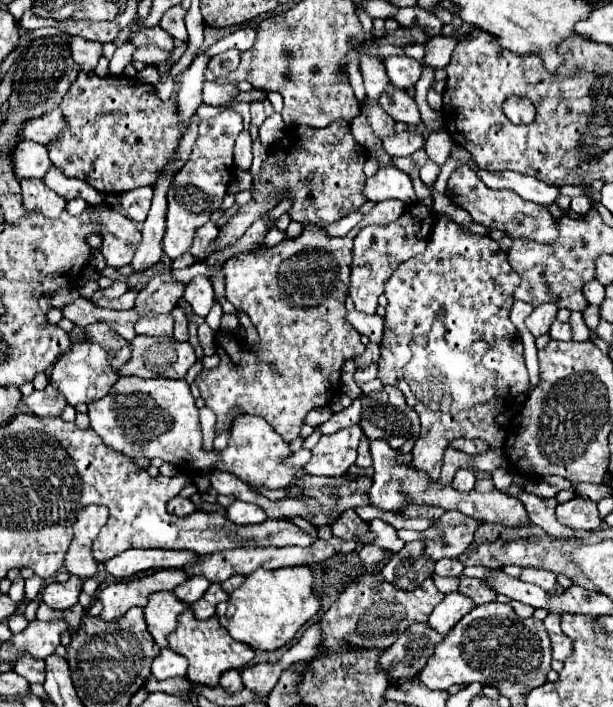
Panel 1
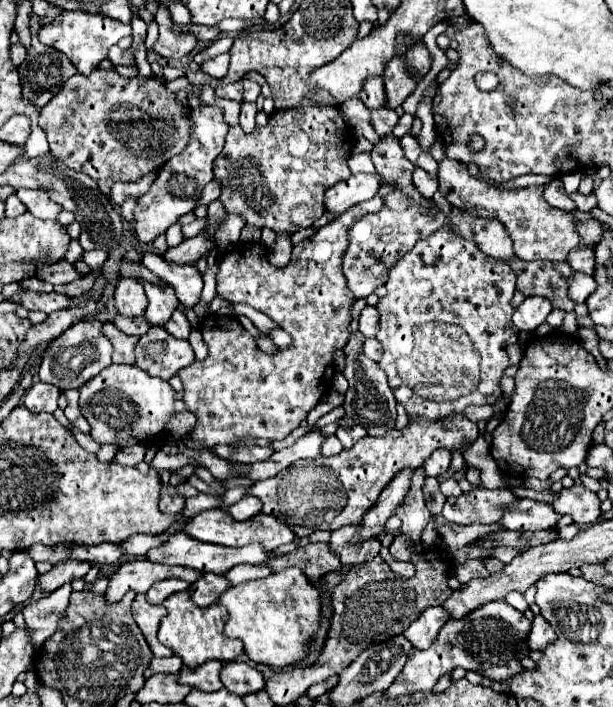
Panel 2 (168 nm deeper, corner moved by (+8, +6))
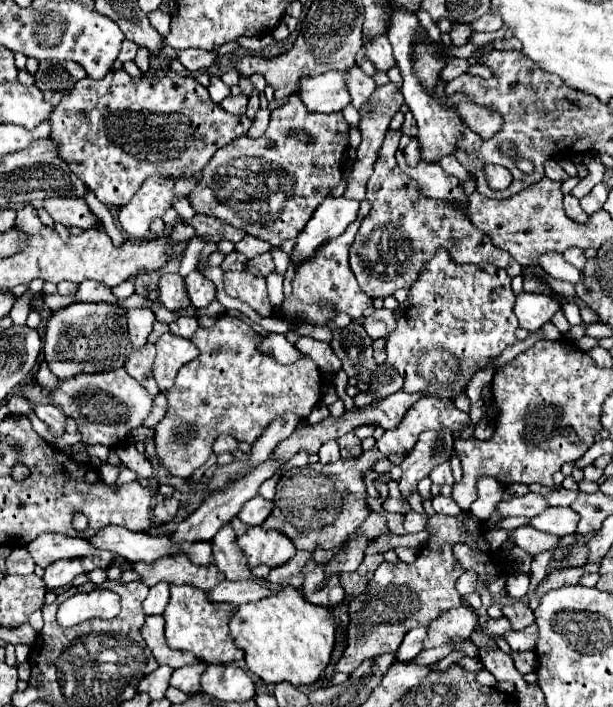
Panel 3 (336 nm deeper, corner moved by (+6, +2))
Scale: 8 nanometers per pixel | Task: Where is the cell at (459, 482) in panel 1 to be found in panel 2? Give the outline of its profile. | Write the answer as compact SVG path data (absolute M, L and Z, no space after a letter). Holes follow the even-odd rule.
M447 477L445 481L441 481L441 493L443 493L445 497L457 497L457 495L461 495L463 491L461 491L459 483L457 483L453 477Z

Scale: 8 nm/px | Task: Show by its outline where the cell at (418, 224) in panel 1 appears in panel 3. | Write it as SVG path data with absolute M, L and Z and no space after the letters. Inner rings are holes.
M389 131L385 135L381 157L375 163L375 171L367 183L367 201L371 203L369 215L363 219L359 233L349 249L349 263L357 277L359 287L371 297L389 297L397 289L409 289L423 265L433 259L435 251L447 249L455 263L491 263L505 269L511 277L521 275L521 265L497 249L489 235L483 235L463 213L445 201L437 201L421 195L417 181L405 175L397 161L395 151L399 147L401 131Z

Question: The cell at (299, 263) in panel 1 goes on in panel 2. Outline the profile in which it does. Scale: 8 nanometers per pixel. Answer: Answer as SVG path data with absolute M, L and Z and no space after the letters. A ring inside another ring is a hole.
M373 197L365 203L353 205L349 211L345 211L339 219L335 219L331 225L325 225L317 231L315 237L301 241L293 247L291 261L285 267L275 267L269 263L266 248L259 242L252 243L251 248L239 252L238 247L223 253L219 260L219 273L217 273L217 295L223 297L229 303L247 303L253 309L265 313L269 319L273 319L281 329L285 329L293 345L287 349L277 349L275 353L265 353L257 349L257 341L251 337L249 331L241 327L241 323L235 317L227 315L207 315L201 321L199 331L203 333L205 343L209 345L209 359L205 361L193 361L189 367L181 369L177 375L183 381L185 391L185 403L191 413L197 415L197 427L193 429L193 439L203 441L207 445L219 445L219 443L233 443L237 437L255 435L265 439L285 439L293 429L301 425L301 421L307 419L309 411L319 403L323 393L331 387L331 379L335 375L333 371L333 355L335 351L343 349L349 339L349 326L351 315L349 307L355 301L353 293L347 289L347 281L341 271L341 257L347 249L347 229L361 219L363 215L377 213L383 207L383 197ZM329 233L331 233L331 259L319 259L319 253L327 253L329 245Z

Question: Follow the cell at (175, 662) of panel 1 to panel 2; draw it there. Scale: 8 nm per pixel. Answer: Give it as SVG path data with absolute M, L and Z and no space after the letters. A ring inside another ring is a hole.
M171 655L171 657L165 657L165 659L159 659L159 657L153 657L149 667L145 669L145 677L151 677L155 673L179 673L183 667L183 661L179 655Z

